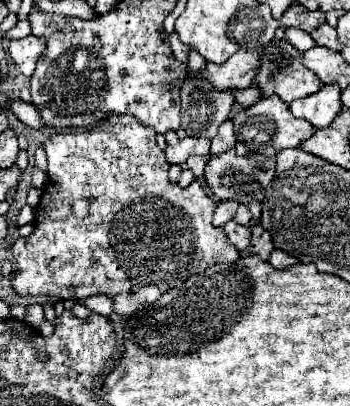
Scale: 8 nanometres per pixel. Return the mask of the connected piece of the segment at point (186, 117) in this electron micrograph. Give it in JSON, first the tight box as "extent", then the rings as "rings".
{"extent":[181,46,235,138],"rings":[[[189,46],[187,50],[187,80],[183,82],[181,88],[181,126],[185,128],[187,136],[201,136],[201,138],[213,138],[217,134],[217,128],[229,120],[229,112],[235,104],[235,98],[229,90],[217,92],[213,90],[213,84],[209,84],[209,80],[205,78],[197,78],[199,72],[203,72],[207,68],[207,60],[203,60],[203,56]]]}

